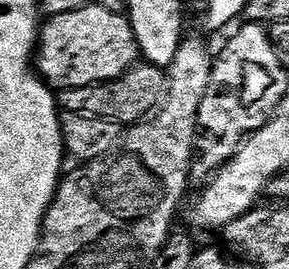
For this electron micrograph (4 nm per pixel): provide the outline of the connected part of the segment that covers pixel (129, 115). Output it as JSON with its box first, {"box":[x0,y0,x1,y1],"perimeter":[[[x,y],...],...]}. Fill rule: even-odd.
{"box":[59,61,166,125],"perimeter":[[[141,61],[109,83],[94,83],[92,87],[60,92],[59,107],[62,112],[86,115],[88,118],[103,118],[122,125],[136,125],[160,108],[166,91],[166,72],[151,63]]]}

